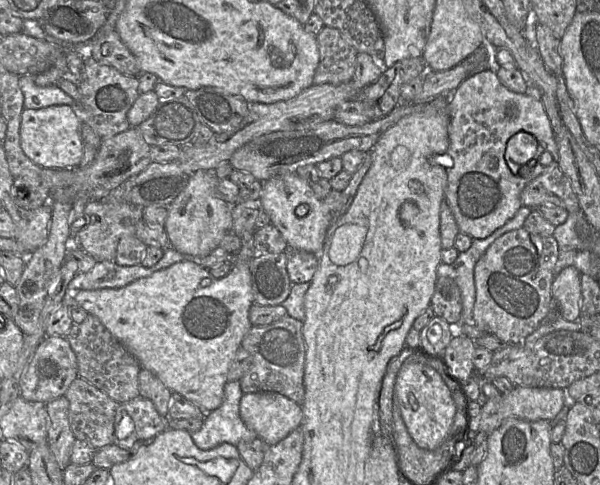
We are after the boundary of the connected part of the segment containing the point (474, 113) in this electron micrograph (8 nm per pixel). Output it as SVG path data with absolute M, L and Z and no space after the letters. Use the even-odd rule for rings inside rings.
M483 69L465 79L447 97L445 110L449 116L449 146L446 154L450 156L450 162L447 160L446 164L442 164L444 168L447 168L445 200L452 211L459 232L472 239L484 239L514 217L522 206L520 194L530 181L558 167L558 147L555 135L539 96L532 91L522 94L509 90L502 85L497 74L490 69ZM518 132L531 133L538 142L534 158L527 163L527 169L531 171L523 175L513 174L505 162L506 143Z

